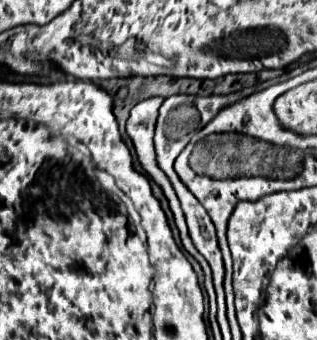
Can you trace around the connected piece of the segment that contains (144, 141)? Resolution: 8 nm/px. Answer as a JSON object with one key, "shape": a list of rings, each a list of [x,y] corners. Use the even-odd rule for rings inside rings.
{"shape":[[[147,98],[147,100],[143,100],[143,102],[139,102],[137,106],[133,106],[133,110],[131,110],[131,116],[129,116],[129,120],[127,120],[127,126],[125,126],[125,132],[127,132],[127,136],[131,138],[131,142],[133,142],[133,146],[135,146],[135,152],[137,152],[137,160],[139,160],[139,164],[141,164],[141,168],[147,172],[147,176],[157,184],[157,186],[161,186],[161,190],[163,190],[163,194],[165,194],[165,198],[169,200],[169,208],[171,208],[171,212],[173,212],[173,218],[175,218],[175,226],[179,228],[179,236],[181,236],[181,244],[183,244],[183,248],[197,260],[197,262],[201,262],[201,254],[195,250],[195,246],[193,246],[193,242],[191,242],[191,238],[189,238],[189,234],[187,234],[187,226],[185,226],[185,216],[183,216],[183,210],[181,210],[181,206],[179,206],[179,200],[177,200],[177,196],[175,196],[175,192],[173,192],[173,188],[171,188],[171,184],[169,184],[169,180],[167,180],[167,176],[157,168],[157,162],[155,162],[155,148],[153,148],[153,132],[155,132],[155,122],[157,122],[157,110],[159,110],[159,106],[163,104],[163,98]]]}

